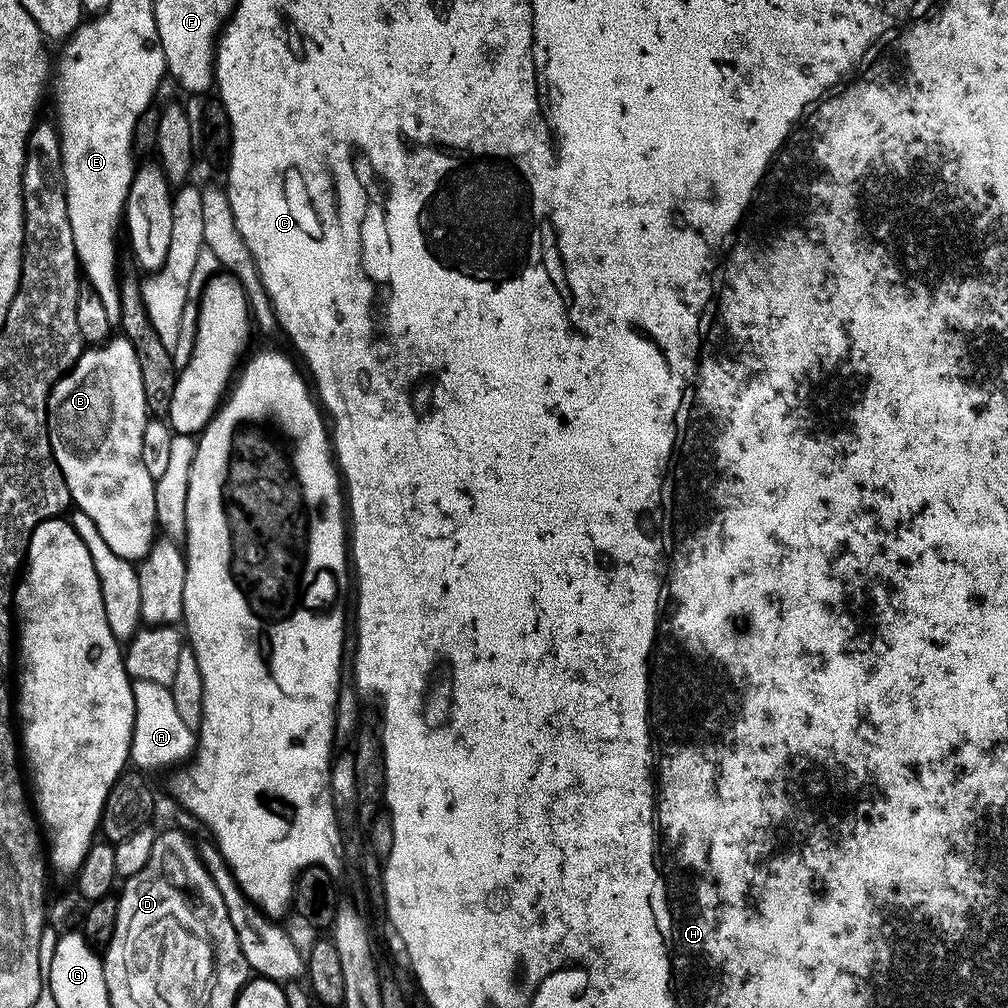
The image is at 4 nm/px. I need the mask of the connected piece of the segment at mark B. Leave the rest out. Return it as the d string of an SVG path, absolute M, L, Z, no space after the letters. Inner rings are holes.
M109 338L103 344L85 347L74 367L56 381L48 396L48 441L53 459L64 475L71 503L98 526L102 542L106 542L114 554L140 562L151 550L152 539L158 533L156 481L152 480L142 458L143 432L149 424L150 413L134 346L130 346L126 338L119 339Z

